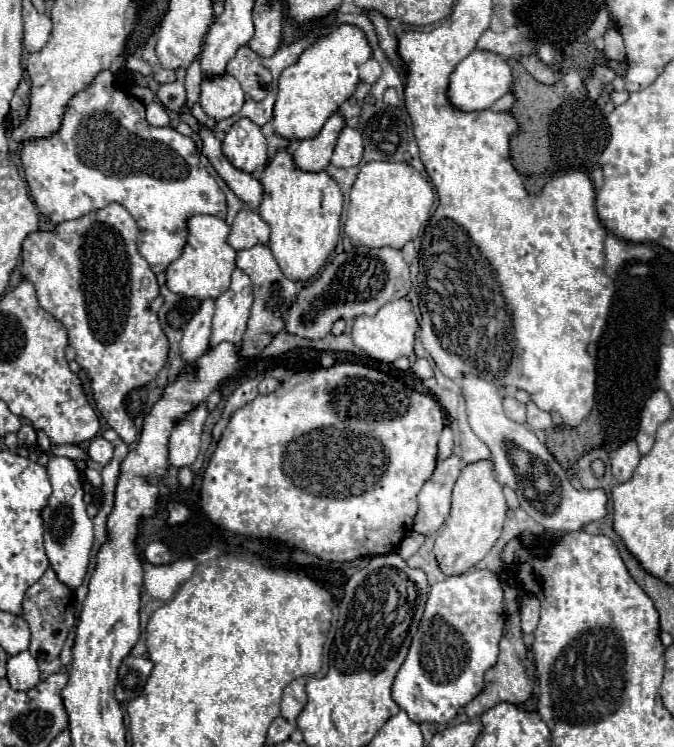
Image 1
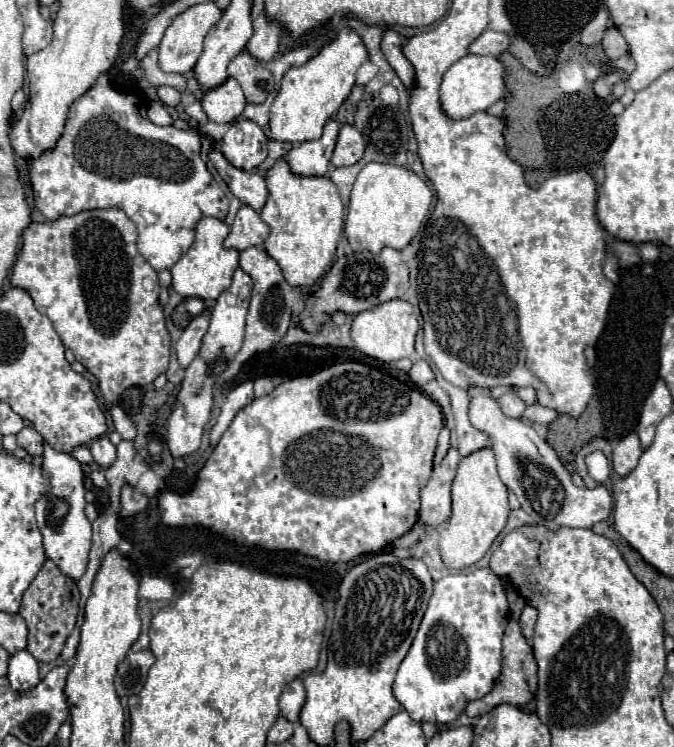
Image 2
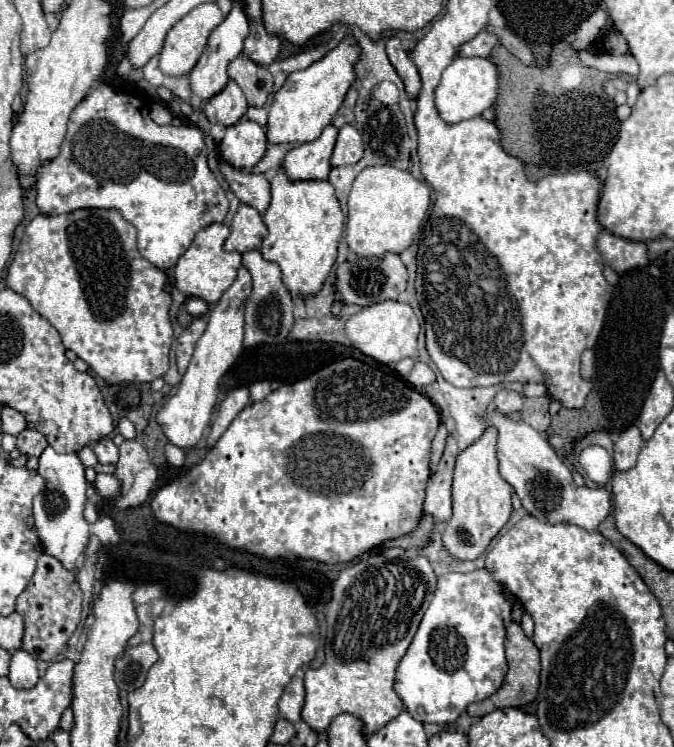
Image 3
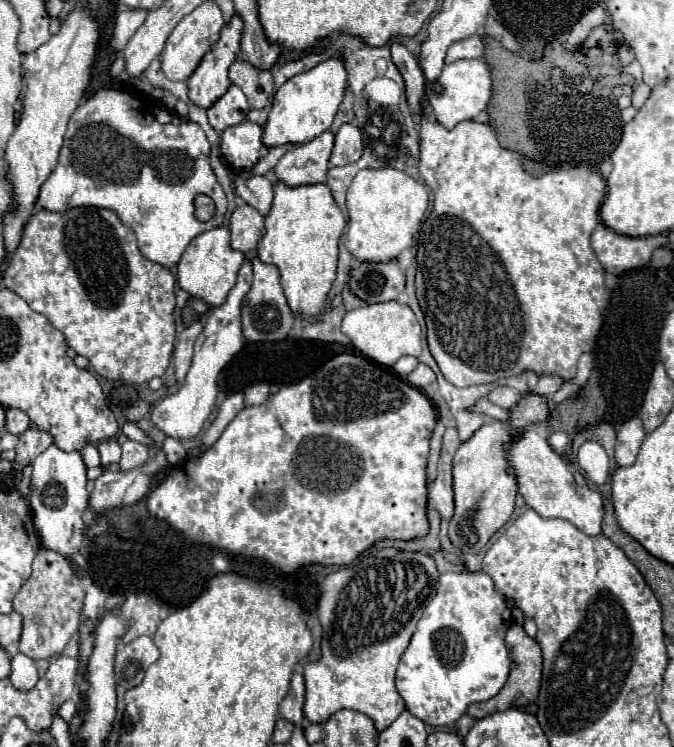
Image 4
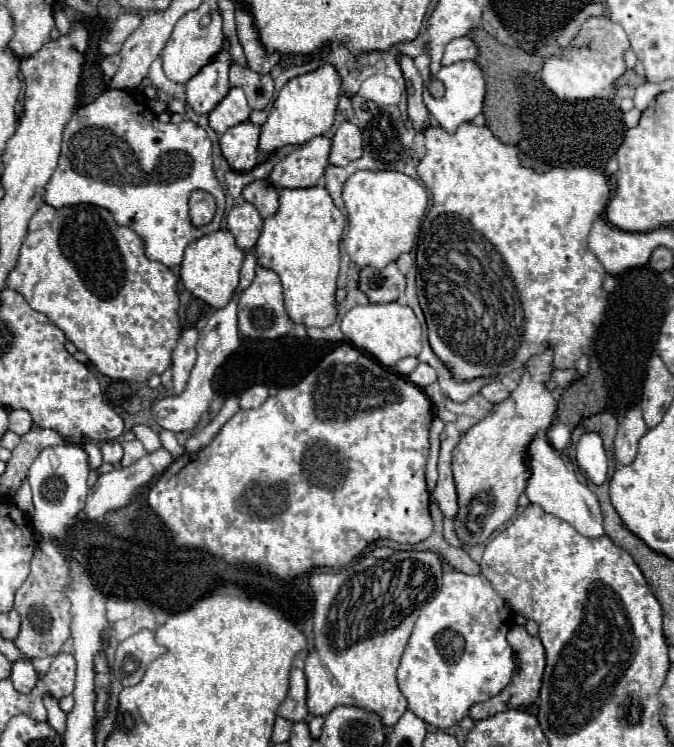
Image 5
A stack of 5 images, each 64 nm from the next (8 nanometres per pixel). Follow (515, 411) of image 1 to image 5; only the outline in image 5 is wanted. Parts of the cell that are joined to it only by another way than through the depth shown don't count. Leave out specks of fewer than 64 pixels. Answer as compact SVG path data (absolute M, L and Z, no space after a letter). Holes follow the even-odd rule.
M492 380L490 384L486 384L482 390L480 390L480 394L486 398L486 400L490 400L490 402L500 402L500 400L504 400L504 396L508 396L508 388L500 382L500 380Z

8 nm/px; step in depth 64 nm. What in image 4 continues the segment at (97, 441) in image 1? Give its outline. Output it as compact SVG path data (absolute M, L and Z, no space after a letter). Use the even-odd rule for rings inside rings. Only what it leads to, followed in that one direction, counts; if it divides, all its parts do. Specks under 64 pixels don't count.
M110 438L110 440L102 440L98 444L98 452L102 456L102 464L108 466L108 464L114 464L120 460L120 444L116 438Z

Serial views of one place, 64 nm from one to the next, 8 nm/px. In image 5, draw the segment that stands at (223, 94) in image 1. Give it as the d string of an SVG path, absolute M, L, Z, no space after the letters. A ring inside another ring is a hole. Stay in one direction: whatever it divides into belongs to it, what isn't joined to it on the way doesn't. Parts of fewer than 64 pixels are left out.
M230 88L228 96L208 114L210 118L210 128L216 134L224 134L228 128L246 122L250 118L252 108L246 102L244 90L242 88Z

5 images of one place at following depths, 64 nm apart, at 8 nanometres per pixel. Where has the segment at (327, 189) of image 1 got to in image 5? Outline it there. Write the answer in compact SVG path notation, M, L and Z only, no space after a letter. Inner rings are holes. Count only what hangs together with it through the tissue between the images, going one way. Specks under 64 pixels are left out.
M322 186L280 190L278 212L264 220L262 234L256 242L258 264L276 272L284 286L286 312L294 324L306 328L326 328L336 322L336 278L340 266L340 238L344 216L334 206L328 190Z

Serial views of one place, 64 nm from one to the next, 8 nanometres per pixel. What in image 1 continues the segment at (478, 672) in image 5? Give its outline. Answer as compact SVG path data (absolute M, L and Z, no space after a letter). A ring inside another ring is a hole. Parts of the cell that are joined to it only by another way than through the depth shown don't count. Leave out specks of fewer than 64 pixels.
M472 570L458 576L448 576L442 582L436 582L428 594L426 610L420 620L418 634L412 640L410 652L396 674L392 686L394 702L410 716L414 722L432 722L446 724L450 722L460 708L474 700L484 690L484 674L498 660L498 642L502 638L502 628L506 622L504 596L500 578L492 570Z

